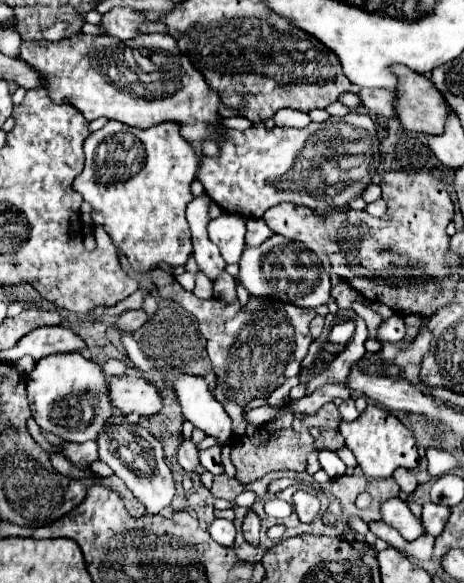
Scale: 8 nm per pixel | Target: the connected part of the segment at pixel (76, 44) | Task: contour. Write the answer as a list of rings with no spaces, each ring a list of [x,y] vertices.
[[[76,33],[72,37],[60,41],[38,41],[38,43],[22,43],[20,55],[22,61],[38,67],[46,79],[46,89],[52,95],[54,103],[68,101],[78,107],[88,121],[98,117],[118,119],[132,127],[154,127],[162,121],[178,121],[182,125],[182,137],[194,145],[210,139],[220,143],[224,139],[226,127],[220,123],[218,109],[224,107],[220,93],[214,91],[204,75],[192,65],[192,61],[178,49],[178,43],[172,35],[142,35],[138,39],[130,39],[130,43],[122,43],[114,37],[106,35],[84,35]]]

